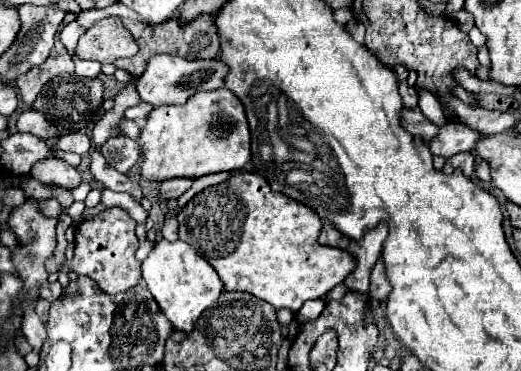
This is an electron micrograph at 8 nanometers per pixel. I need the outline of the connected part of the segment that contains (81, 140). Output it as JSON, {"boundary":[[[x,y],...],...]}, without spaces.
{"boundary":[[[67,133],[67,135],[61,135],[55,143],[57,149],[61,151],[67,151],[67,153],[77,153],[77,155],[85,155],[89,149],[91,149],[91,141],[87,135],[83,133]]]}

